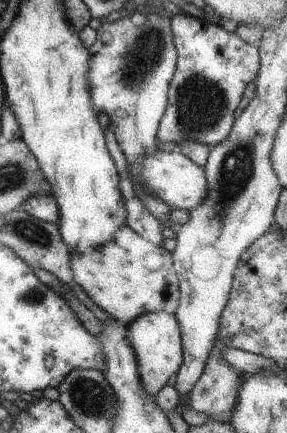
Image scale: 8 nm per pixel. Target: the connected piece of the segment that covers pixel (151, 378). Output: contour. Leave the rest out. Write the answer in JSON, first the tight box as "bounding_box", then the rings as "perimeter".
{"bounding_box":[127,311,184,397],"perimeter":[[[166,311],[143,313],[127,328],[128,342],[133,348],[144,389],[155,397],[181,367],[184,360],[181,332],[177,318]]]}

